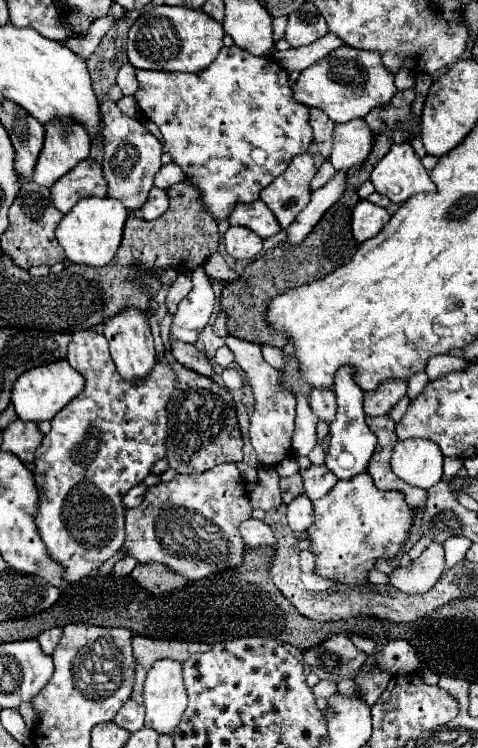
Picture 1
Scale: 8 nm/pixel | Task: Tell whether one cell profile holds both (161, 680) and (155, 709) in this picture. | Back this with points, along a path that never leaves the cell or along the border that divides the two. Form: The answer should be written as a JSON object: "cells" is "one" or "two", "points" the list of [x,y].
{"cells":"one","points":[[162,697]]}

